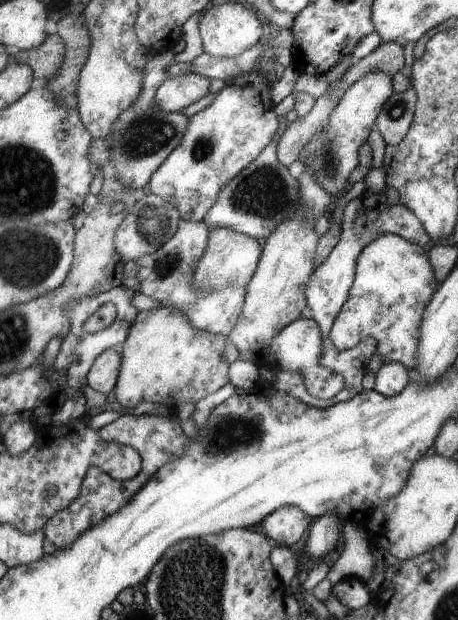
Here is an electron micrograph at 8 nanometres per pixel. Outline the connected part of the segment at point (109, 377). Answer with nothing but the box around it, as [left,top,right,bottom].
[87,347,124,396]

